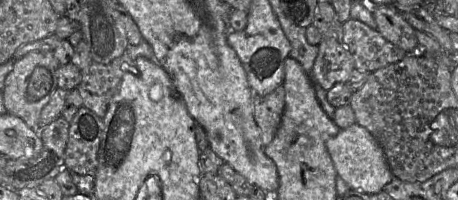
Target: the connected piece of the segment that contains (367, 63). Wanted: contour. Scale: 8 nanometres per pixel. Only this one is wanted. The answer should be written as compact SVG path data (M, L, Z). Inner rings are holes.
M352 18L343 22L341 43L351 54L355 69L361 72L376 71L408 55L388 42L377 30Z

